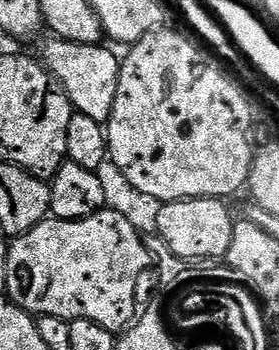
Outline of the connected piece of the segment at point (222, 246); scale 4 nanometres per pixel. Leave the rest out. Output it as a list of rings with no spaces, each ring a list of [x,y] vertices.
[[[177,199],[173,203],[160,204],[157,211],[157,236],[165,244],[165,250],[177,259],[219,259],[224,260],[231,246],[235,216],[225,208],[220,199]]]

